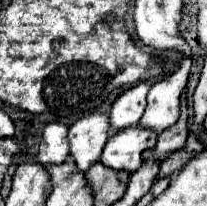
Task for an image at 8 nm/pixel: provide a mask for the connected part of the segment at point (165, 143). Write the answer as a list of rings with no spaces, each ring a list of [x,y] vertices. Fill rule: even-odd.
[[[183,95],[183,101],[181,101],[181,117],[179,121],[165,129],[159,139],[157,139],[157,145],[149,151],[143,153],[143,159],[149,159],[149,157],[157,157],[157,159],[163,159],[163,157],[169,157],[171,153],[175,153],[177,149],[183,149],[185,147],[185,141],[187,141],[187,135],[189,135],[189,129],[187,129],[187,101],[185,101],[185,95]]]

